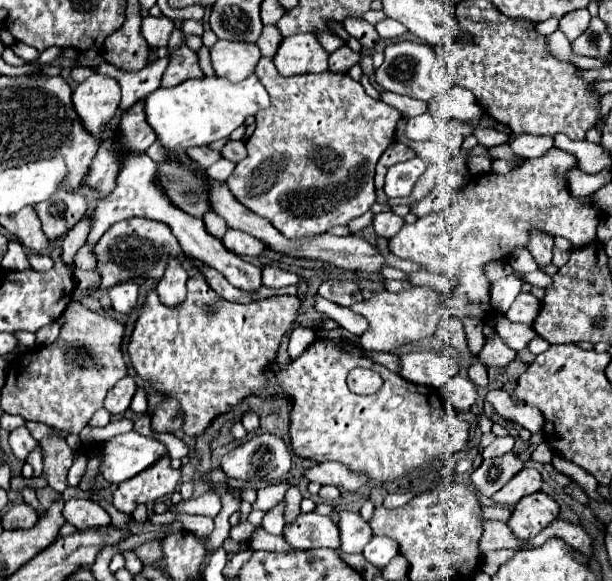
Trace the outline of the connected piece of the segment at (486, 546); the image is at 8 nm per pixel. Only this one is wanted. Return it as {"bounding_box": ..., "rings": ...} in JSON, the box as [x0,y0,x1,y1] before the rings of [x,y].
{"bounding_box":[481,521,527,553],"rings":[[[487,521],[485,533],[481,537],[481,551],[489,553],[493,549],[525,549],[527,541],[521,541],[509,527],[507,523],[501,521]]]}

